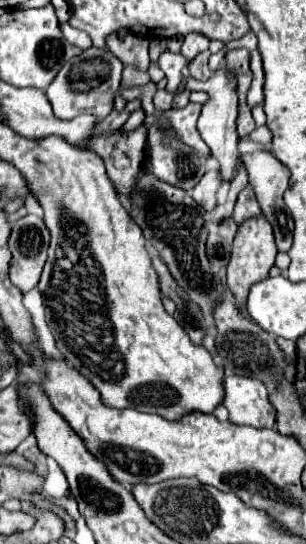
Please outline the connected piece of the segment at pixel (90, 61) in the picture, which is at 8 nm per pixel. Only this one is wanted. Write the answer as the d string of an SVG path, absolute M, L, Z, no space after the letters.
M88 48L74 60L62 66L54 82L46 88L46 96L54 108L54 114L62 120L72 120L80 114L94 114L104 120L112 112L114 96L120 88L122 78L122 62L102 48Z

